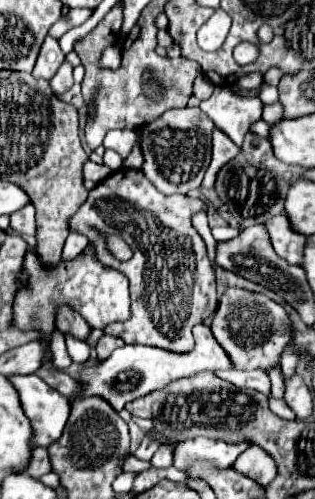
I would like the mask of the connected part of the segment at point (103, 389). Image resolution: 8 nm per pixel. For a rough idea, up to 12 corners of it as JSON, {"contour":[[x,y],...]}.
{"contour":[[205,324],[173,354],[123,346],[79,374],[113,410],[169,382],[233,364]]}

